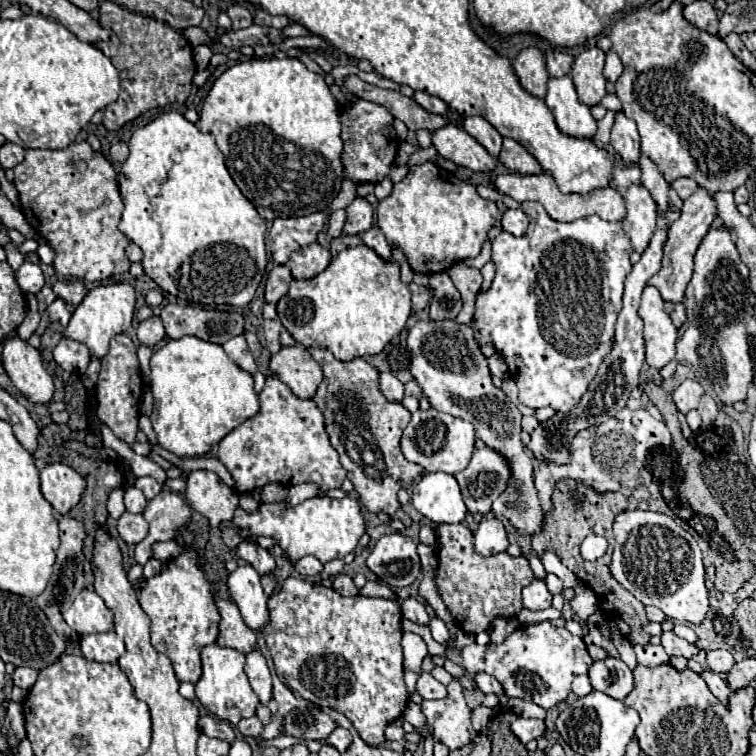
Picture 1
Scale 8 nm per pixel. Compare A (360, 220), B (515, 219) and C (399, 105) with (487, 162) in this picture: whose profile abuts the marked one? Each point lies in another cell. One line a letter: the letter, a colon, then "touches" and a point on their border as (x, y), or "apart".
A: apart
B: apart
C: touches (438, 128)

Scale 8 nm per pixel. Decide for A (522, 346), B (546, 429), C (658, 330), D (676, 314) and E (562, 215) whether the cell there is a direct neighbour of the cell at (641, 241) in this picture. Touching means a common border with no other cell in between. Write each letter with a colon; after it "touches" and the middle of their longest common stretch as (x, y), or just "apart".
A: touches (627, 236)
B: touches (651, 235)
C: apart
D: apart
E: touches (625, 205)

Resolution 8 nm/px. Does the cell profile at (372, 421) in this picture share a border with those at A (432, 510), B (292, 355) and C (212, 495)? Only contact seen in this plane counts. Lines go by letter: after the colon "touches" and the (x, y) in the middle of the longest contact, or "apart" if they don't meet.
A: touches (416, 480)
B: touches (321, 370)
C: apart

